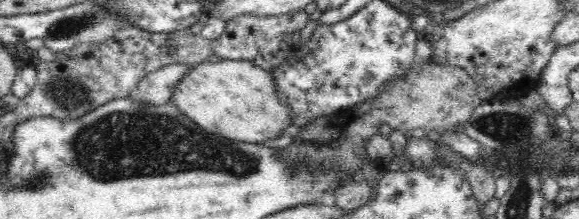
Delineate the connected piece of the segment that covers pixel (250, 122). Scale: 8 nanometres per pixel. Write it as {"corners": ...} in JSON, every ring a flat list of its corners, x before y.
{"corners":[[221,58,218,62,199,62,177,82,170,101,200,128,238,142,260,144,268,139,278,139,282,130,292,125,289,104,279,99,275,80,269,71,250,61]]}

